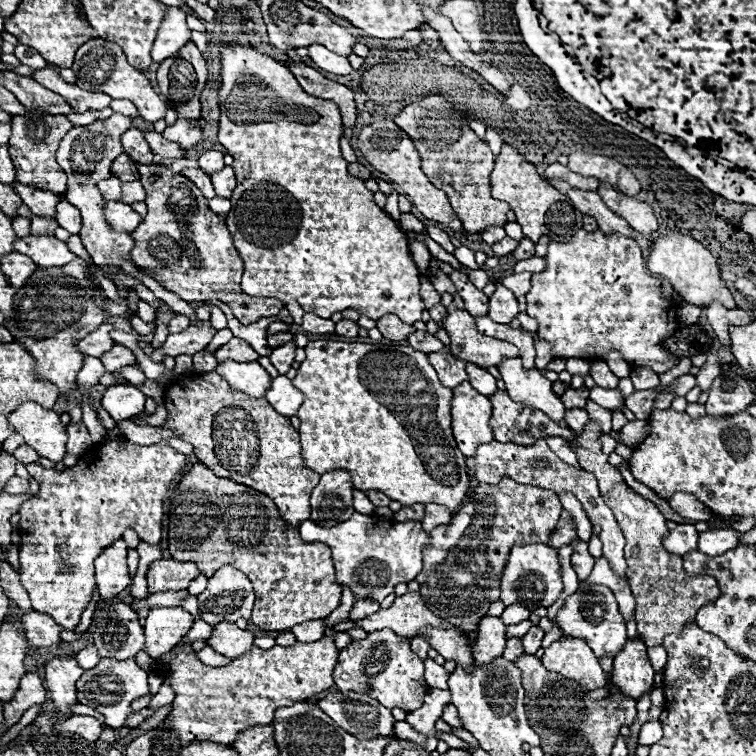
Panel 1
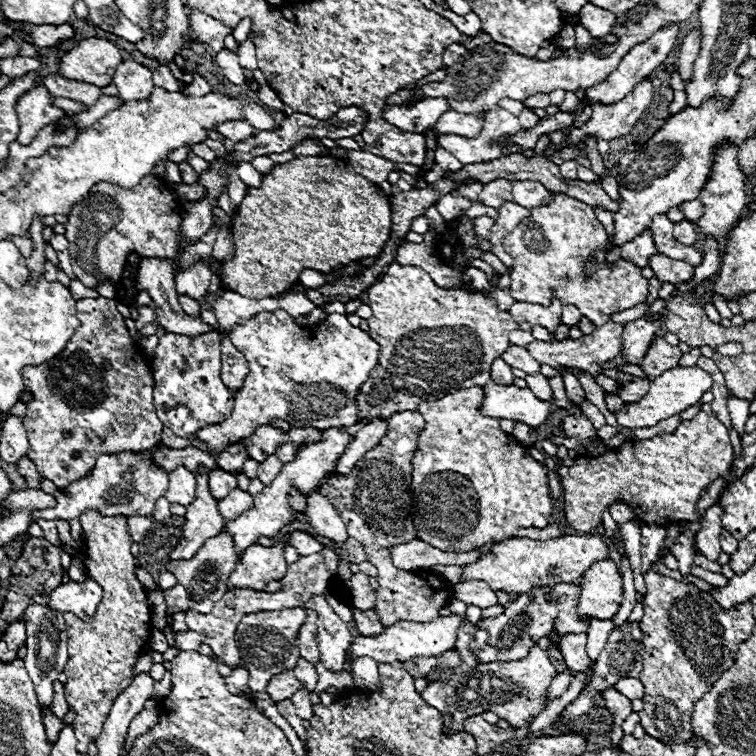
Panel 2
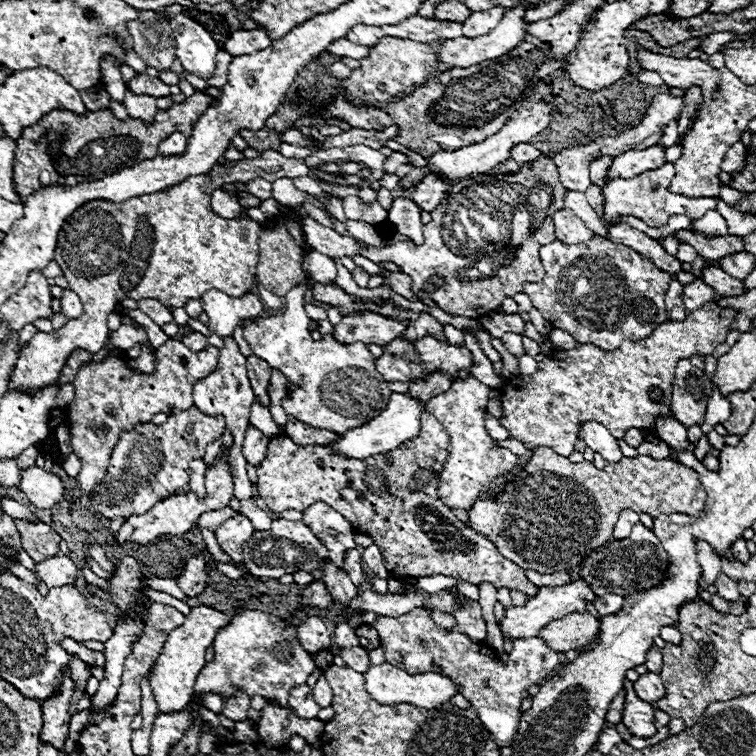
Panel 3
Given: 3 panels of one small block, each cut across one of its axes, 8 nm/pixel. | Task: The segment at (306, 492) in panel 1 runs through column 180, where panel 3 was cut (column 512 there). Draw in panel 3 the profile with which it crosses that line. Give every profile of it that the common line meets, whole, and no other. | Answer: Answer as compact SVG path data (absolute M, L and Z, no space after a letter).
M716 302L706 304L698 312L686 316L684 322L664 322L652 330L648 338L642 340L626 340L616 350L600 350L592 344L578 344L572 350L554 350L542 362L536 374L532 376L512 376L506 380L506 386L500 390L502 402L502 418L500 424L510 432L510 438L520 440L528 450L538 446L548 446L560 456L570 456L574 452L574 444L578 432L584 422L594 420L602 422L610 428L614 438L624 438L628 428L654 430L658 416L672 416L672 382L676 374L676 364L682 358L692 358L696 354L706 356L712 354L718 344L722 344L728 336L728 326L734 310L718 308Z

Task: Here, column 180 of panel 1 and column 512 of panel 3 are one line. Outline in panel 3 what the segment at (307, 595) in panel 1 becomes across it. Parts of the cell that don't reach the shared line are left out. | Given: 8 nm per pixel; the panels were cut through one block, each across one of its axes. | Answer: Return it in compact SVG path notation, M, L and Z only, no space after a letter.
M540 446L534 450L532 458L526 462L526 466L516 474L514 480L504 484L504 490L496 496L496 492L490 492L486 496L480 496L472 508L468 510L468 526L486 536L490 542L496 544L498 552L514 564L518 564L524 570L536 570L540 574L554 574L562 570L574 570L590 552L600 548L602 544L612 540L612 530L618 522L618 514L624 508L630 508L634 512L650 514L652 518L658 518L660 514L688 514L696 516L702 512L706 504L706 492L698 480L698 474L682 464L676 464L674 460L654 460L650 456L636 456L620 460L618 464L608 464L604 470L598 470L592 462L580 462L574 464L564 456L558 456L546 446Z

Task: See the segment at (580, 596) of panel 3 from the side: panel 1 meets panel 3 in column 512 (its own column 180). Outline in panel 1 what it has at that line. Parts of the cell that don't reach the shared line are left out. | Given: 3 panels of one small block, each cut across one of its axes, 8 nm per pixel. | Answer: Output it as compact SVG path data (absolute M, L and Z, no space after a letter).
M152 608L146 616L146 646L152 658L174 648L192 628L194 618L184 608Z

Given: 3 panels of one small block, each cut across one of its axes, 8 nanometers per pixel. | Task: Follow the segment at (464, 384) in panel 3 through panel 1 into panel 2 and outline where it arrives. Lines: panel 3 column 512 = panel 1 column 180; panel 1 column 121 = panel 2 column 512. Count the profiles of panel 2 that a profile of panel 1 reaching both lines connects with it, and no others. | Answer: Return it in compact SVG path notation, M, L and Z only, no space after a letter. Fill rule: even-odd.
M472 386L446 394L434 402L420 402L418 414L424 418L424 430L418 436L416 454L412 458L412 504L416 508L414 524L416 538L442 548L444 552L470 552L488 542L502 542L514 538L518 528L544 528L552 516L552 496L548 488L546 466L528 456L528 450L512 436L500 430L496 418L482 416L478 404L482 402L482 386ZM436 472L458 472L468 480L432 478Z

